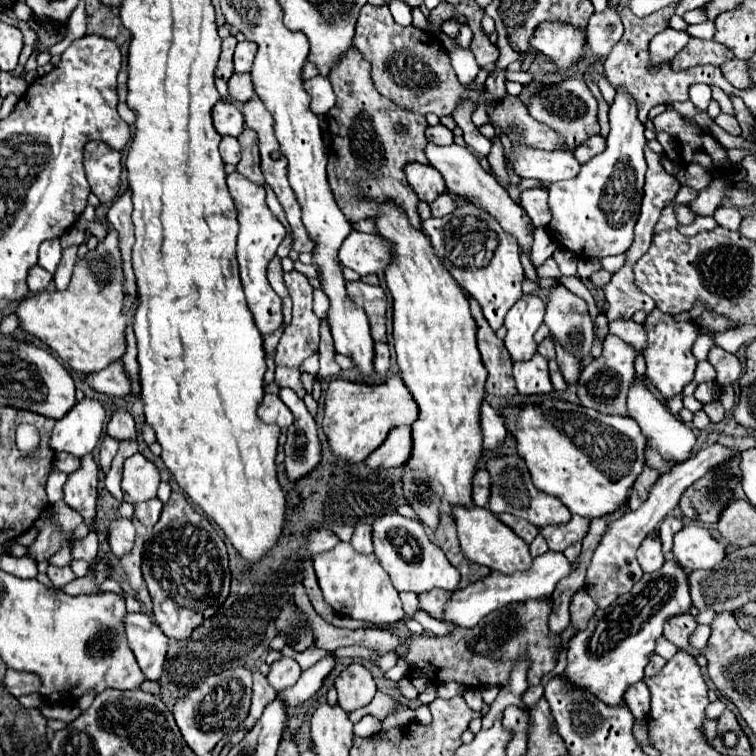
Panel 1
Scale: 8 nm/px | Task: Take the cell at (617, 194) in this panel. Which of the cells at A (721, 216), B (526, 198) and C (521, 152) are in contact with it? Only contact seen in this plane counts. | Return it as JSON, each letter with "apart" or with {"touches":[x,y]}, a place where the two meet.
{"A":"apart","B":{"touches":[549,208]},"C":{"touches":[568,178]}}

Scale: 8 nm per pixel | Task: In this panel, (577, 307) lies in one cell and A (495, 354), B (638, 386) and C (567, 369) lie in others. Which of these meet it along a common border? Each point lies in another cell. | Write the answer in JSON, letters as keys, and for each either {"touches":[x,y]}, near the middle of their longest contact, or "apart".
{"A":"apart","B":"apart","C":{"touches":[568,351]}}

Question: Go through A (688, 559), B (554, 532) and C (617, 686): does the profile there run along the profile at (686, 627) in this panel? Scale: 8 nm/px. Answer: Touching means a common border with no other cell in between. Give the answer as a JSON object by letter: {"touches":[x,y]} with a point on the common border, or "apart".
{"A":"apart","B":"apart","C":{"touches":[672,618]}}

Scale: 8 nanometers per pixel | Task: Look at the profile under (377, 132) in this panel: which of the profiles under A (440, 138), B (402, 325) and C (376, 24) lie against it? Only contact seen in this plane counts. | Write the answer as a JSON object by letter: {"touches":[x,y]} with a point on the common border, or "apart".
{"A":{"touches":[425,134]},"B":{"touches":[401,210]},"C":{"touches":[377,88]}}

